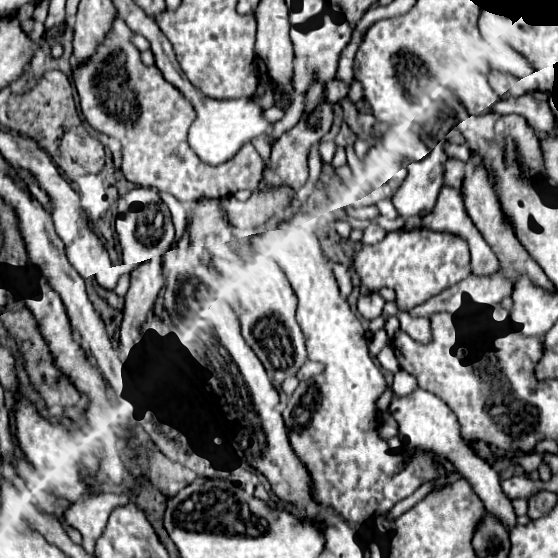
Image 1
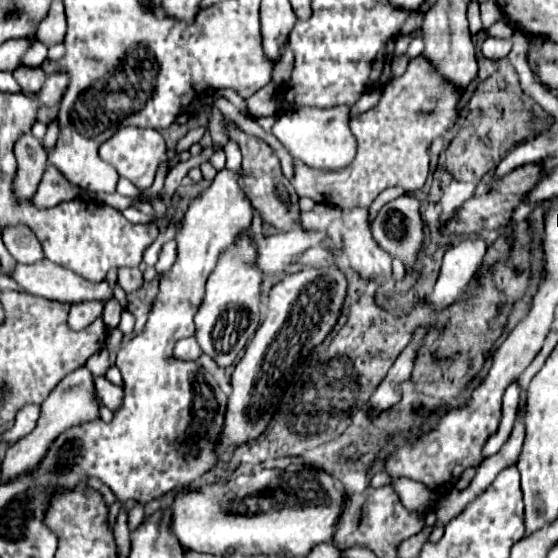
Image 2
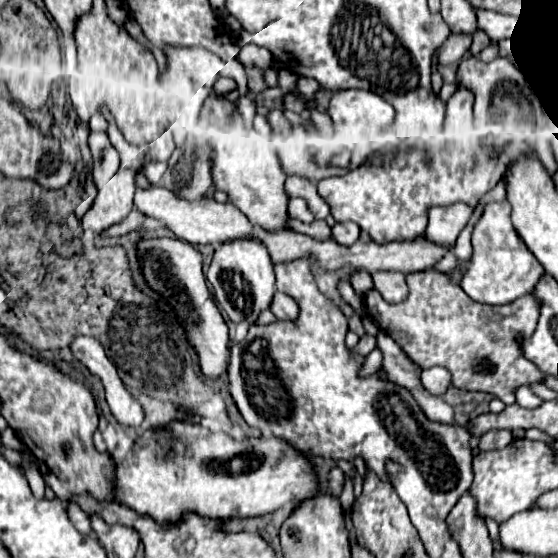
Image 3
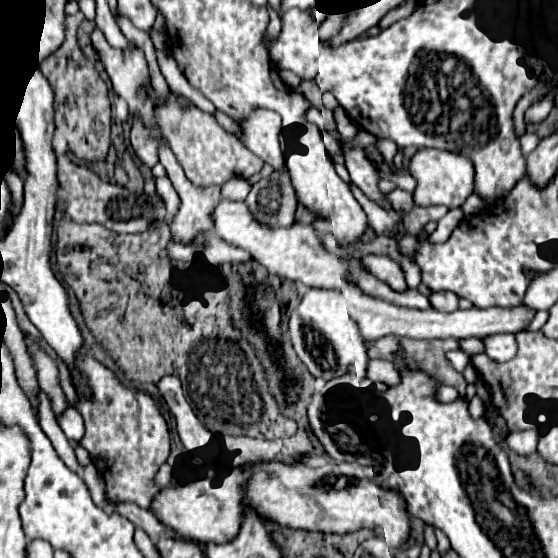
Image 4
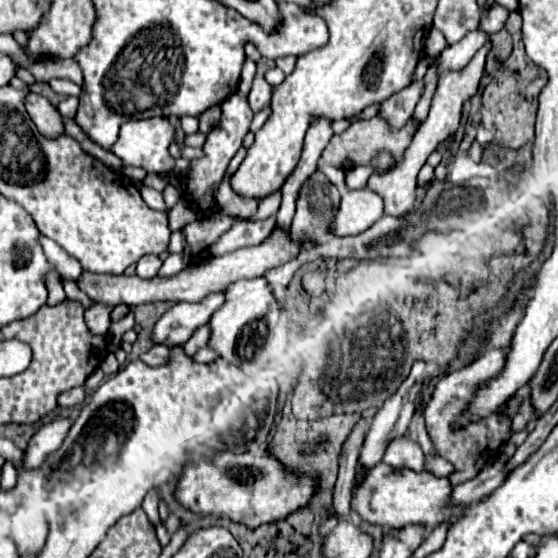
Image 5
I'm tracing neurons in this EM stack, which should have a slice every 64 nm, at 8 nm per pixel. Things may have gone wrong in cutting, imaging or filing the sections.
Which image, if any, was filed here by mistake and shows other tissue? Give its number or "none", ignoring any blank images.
none

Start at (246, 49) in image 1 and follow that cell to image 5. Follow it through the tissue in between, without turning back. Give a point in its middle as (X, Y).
(378, 26)

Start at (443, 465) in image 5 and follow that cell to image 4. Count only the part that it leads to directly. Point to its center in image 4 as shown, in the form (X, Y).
(162, 478)

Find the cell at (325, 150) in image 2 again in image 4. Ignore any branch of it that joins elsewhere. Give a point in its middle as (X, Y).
(260, 132)

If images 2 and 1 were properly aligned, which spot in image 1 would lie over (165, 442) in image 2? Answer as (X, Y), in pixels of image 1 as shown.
(339, 463)

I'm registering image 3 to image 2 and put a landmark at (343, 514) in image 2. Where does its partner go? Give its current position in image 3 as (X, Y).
(128, 477)

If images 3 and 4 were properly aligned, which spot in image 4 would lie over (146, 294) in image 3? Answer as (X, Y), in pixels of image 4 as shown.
(225, 333)

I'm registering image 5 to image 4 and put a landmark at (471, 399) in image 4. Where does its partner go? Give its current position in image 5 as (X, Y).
(125, 362)

